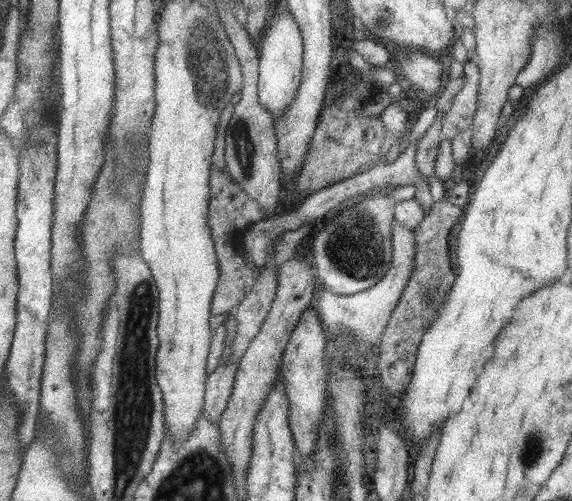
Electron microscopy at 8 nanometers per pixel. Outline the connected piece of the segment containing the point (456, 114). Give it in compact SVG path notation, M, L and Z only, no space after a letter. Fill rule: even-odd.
M476 60L462 62L465 82L463 88L454 97L451 109L443 116L442 134L444 138L453 140L459 132L467 130L477 110L477 99L480 85L480 68Z

